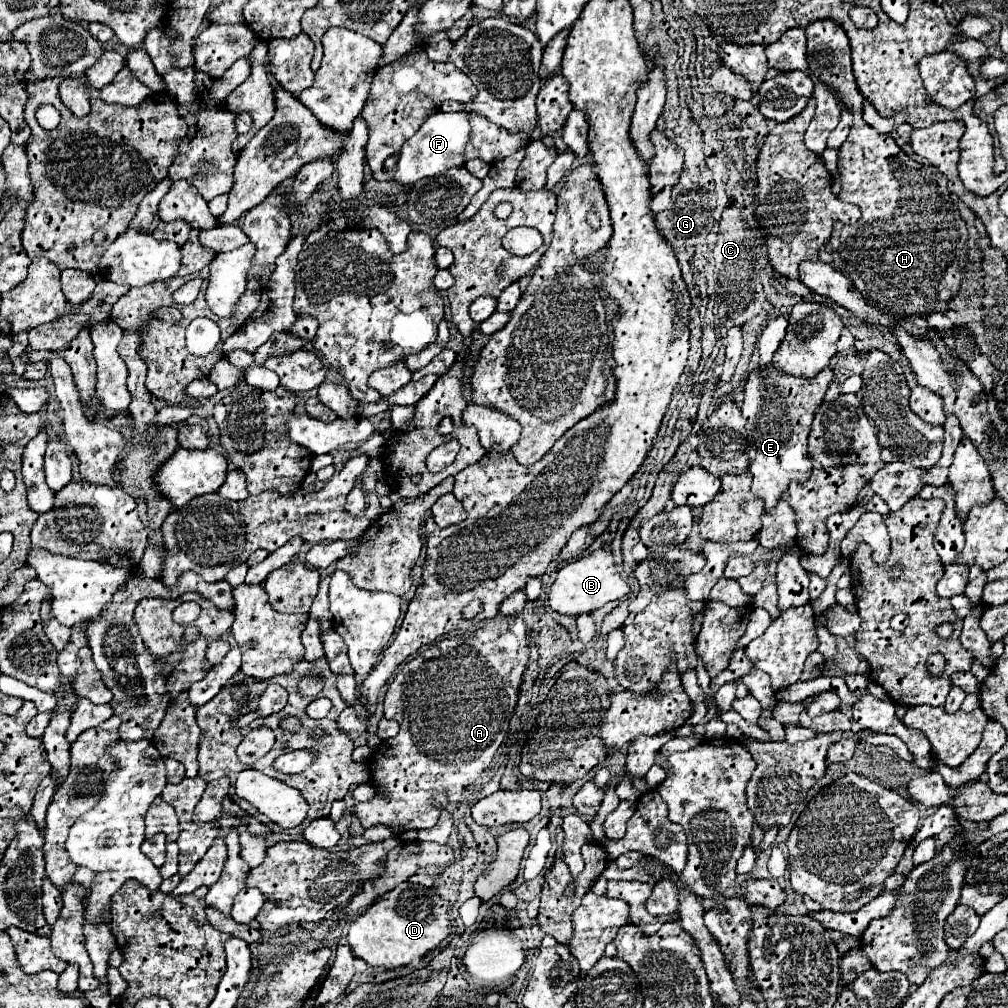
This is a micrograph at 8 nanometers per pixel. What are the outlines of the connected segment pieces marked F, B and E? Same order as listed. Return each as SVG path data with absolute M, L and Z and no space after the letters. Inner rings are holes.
M436 111L430 115L424 125L418 129L416 135L412 135L400 149L400 159L394 171L394 181L398 185L410 185L424 177L438 177L446 169L462 167L466 163L464 159L464 145L470 135L470 113L468 111L454 111L454 113L442 113Z
M598 549L598 551L574 561L574 563L564 565L558 571L556 581L550 587L550 595L548 595L550 599L548 601L550 601L550 607L556 613L578 617L578 615L584 615L584 613L592 613L592 611L604 607L610 601L624 599L628 595L628 591L630 591L630 587L618 575L612 553L608 549Z
M770 361L766 367L756 367L750 371L744 383L742 401L742 415L748 431L748 469L752 473L752 493L764 499L766 509L772 509L778 503L790 481L806 481L806 477L810 477L812 461L808 457L808 433L814 411L822 403L832 377L834 373L830 367L822 369L820 379L782 376L774 361Z

